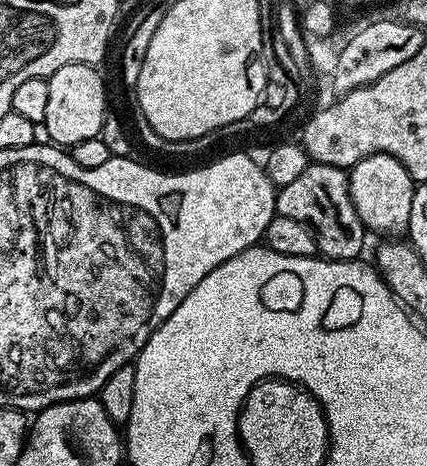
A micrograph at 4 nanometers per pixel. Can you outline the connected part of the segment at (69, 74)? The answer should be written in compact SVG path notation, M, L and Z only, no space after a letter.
M69 62L59 66L48 78L48 112L44 134L62 148L75 146L80 140L99 137L108 111L106 82L88 62Z

